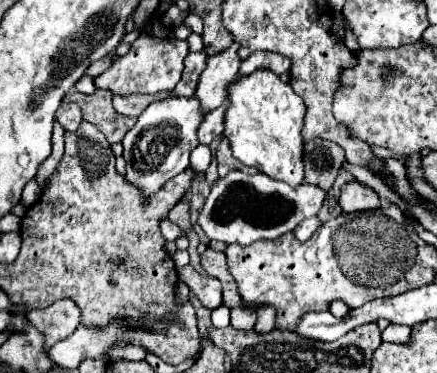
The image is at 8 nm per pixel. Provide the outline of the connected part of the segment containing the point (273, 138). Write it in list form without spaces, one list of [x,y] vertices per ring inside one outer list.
[[[256,69],[250,75],[234,79],[228,87],[230,107],[226,109],[224,135],[230,139],[232,153],[244,165],[252,165],[272,179],[300,185],[304,177],[302,163],[302,121],[306,113],[304,101],[270,69]]]

